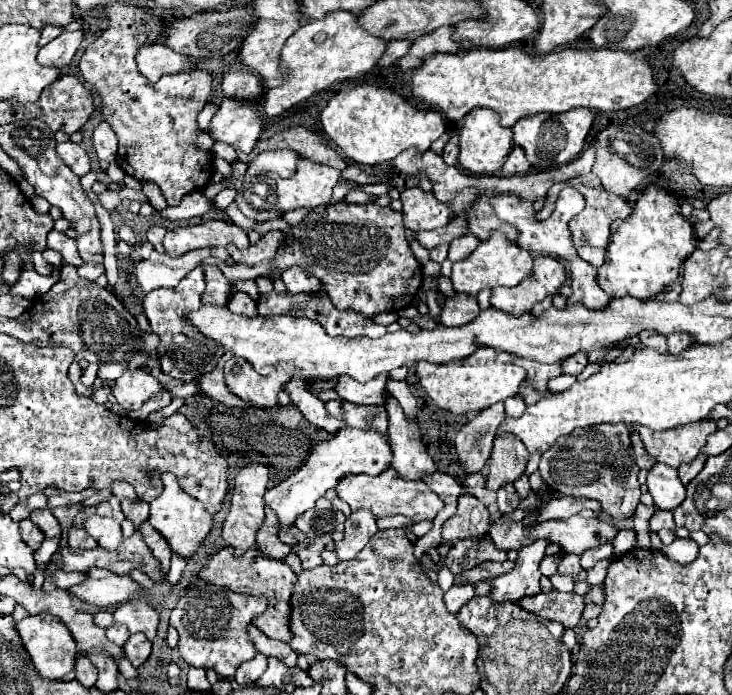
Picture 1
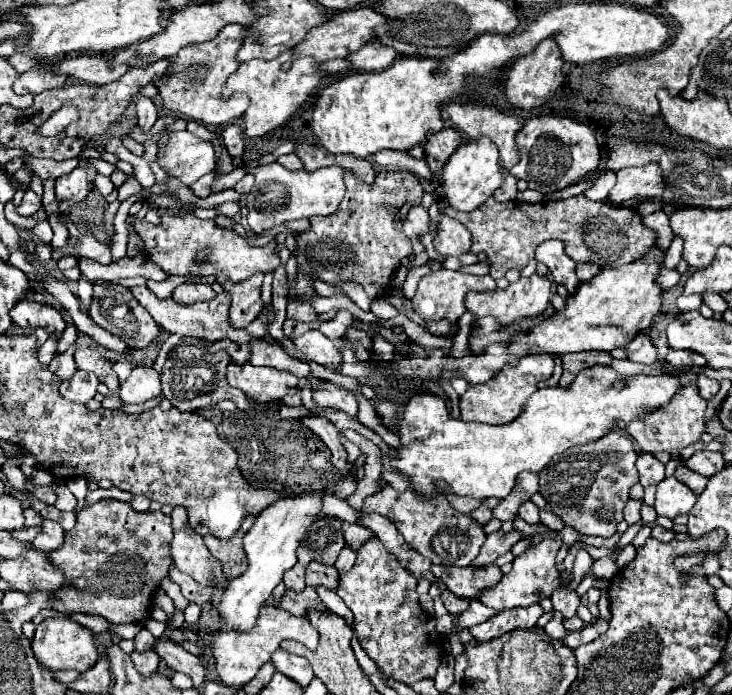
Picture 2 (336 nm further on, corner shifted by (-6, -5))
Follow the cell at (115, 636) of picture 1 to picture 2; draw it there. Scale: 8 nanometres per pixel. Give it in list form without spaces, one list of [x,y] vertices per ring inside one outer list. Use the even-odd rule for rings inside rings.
[[[141,629],[135,637],[135,649],[137,651],[147,651],[147,649],[153,649],[153,645],[155,645],[155,637],[147,629]]]

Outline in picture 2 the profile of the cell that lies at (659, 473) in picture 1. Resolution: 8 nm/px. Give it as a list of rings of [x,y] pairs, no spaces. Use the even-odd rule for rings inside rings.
[[[675,477],[663,479],[657,485],[657,501],[655,501],[657,515],[673,519],[677,515],[689,513],[691,507],[695,505],[695,501],[697,501],[695,493],[689,487],[685,487],[683,483],[679,483]]]

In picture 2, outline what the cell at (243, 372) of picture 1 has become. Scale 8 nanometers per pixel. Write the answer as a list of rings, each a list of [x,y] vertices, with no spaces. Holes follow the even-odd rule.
[[[227,365],[227,381],[231,387],[247,393],[249,399],[263,401],[279,401],[287,395],[291,387],[299,383],[299,379],[287,371],[277,371],[273,367],[253,367],[245,365]]]

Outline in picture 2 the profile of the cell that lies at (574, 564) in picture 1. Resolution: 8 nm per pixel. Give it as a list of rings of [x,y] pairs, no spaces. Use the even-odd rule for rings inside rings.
[[[559,589],[557,593],[553,593],[551,597],[553,601],[553,611],[559,611],[563,615],[563,621],[577,615],[577,607],[579,607],[579,597],[575,591],[567,591],[567,589]]]

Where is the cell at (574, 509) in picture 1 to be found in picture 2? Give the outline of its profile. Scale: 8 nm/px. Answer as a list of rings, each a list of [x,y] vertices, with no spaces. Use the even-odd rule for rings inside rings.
[[[497,531],[497,533],[487,535],[477,559],[471,561],[469,567],[487,567],[487,565],[491,565],[497,557],[507,553],[521,537],[523,535],[519,531],[513,531],[513,533],[507,533],[507,535],[503,531]]]

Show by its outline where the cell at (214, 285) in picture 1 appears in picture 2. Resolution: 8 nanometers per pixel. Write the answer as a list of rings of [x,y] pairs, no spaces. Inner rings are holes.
[[[183,283],[173,291],[173,297],[175,297],[177,303],[193,305],[193,303],[199,303],[199,301],[211,301],[215,297],[215,291],[209,285]]]

